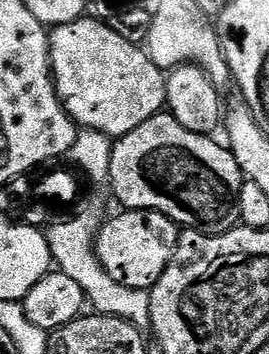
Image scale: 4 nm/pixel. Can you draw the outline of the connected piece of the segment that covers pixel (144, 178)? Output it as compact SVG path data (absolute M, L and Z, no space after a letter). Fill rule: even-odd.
M162 111L147 123L139 123L135 131L116 138L111 155L111 175L109 185L117 196L117 201L126 210L150 209L167 215L178 227L199 233L226 233L241 225L239 211L239 191L243 184L243 174L233 153L212 136L195 131L187 131L172 113Z

